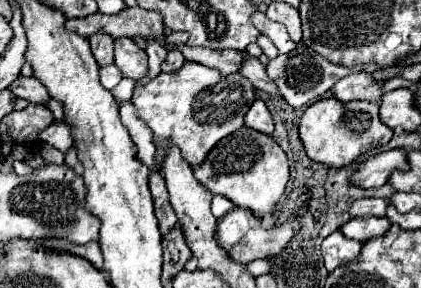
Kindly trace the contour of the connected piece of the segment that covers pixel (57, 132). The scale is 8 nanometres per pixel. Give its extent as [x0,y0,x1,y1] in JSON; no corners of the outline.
[37,123,73,153]

